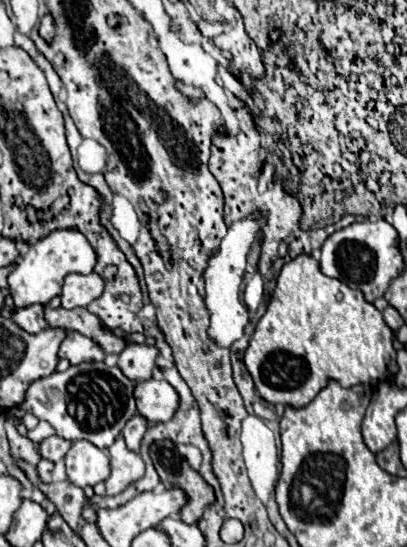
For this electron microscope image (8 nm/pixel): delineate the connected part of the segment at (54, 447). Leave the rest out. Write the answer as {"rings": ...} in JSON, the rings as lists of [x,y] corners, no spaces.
{"rings":[[[49,436],[49,438],[45,438],[43,442],[37,444],[37,452],[39,452],[39,456],[55,463],[56,481],[52,481],[49,484],[72,484],[68,481],[64,461],[69,446],[71,446],[71,442],[63,440],[63,438],[59,438],[59,436]]]}

